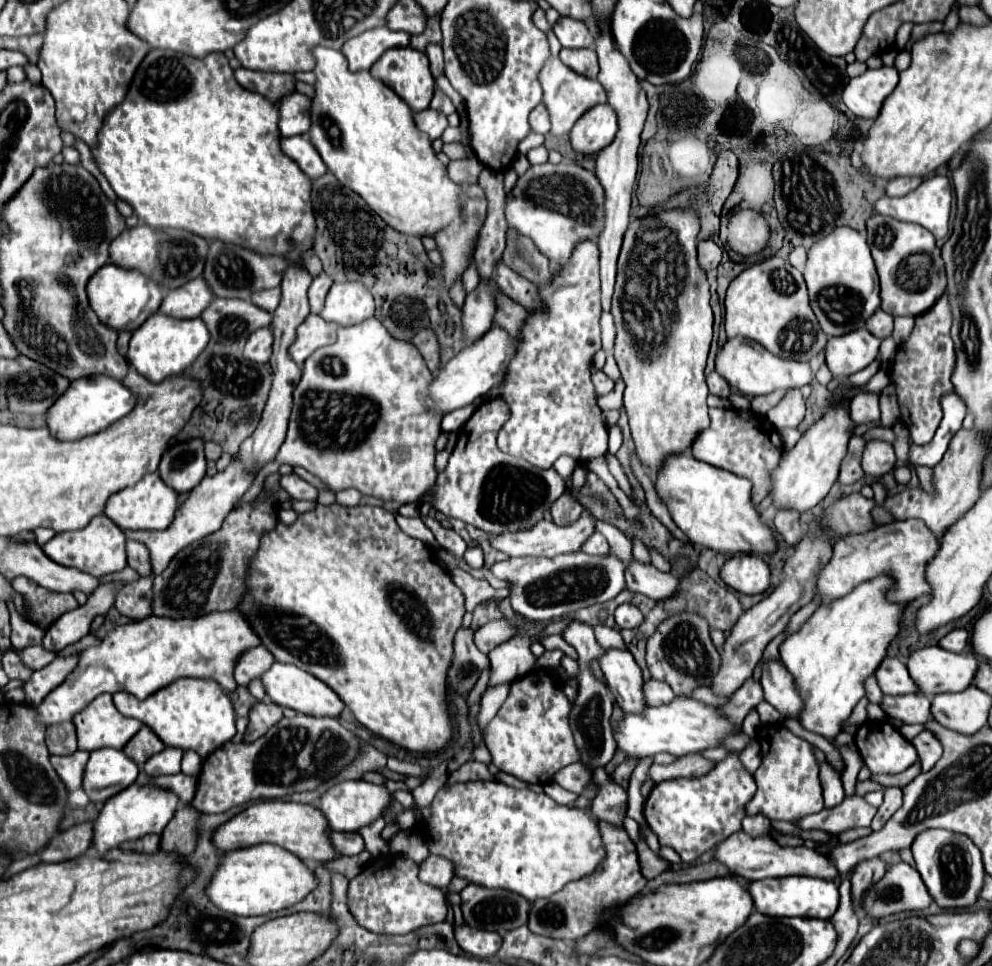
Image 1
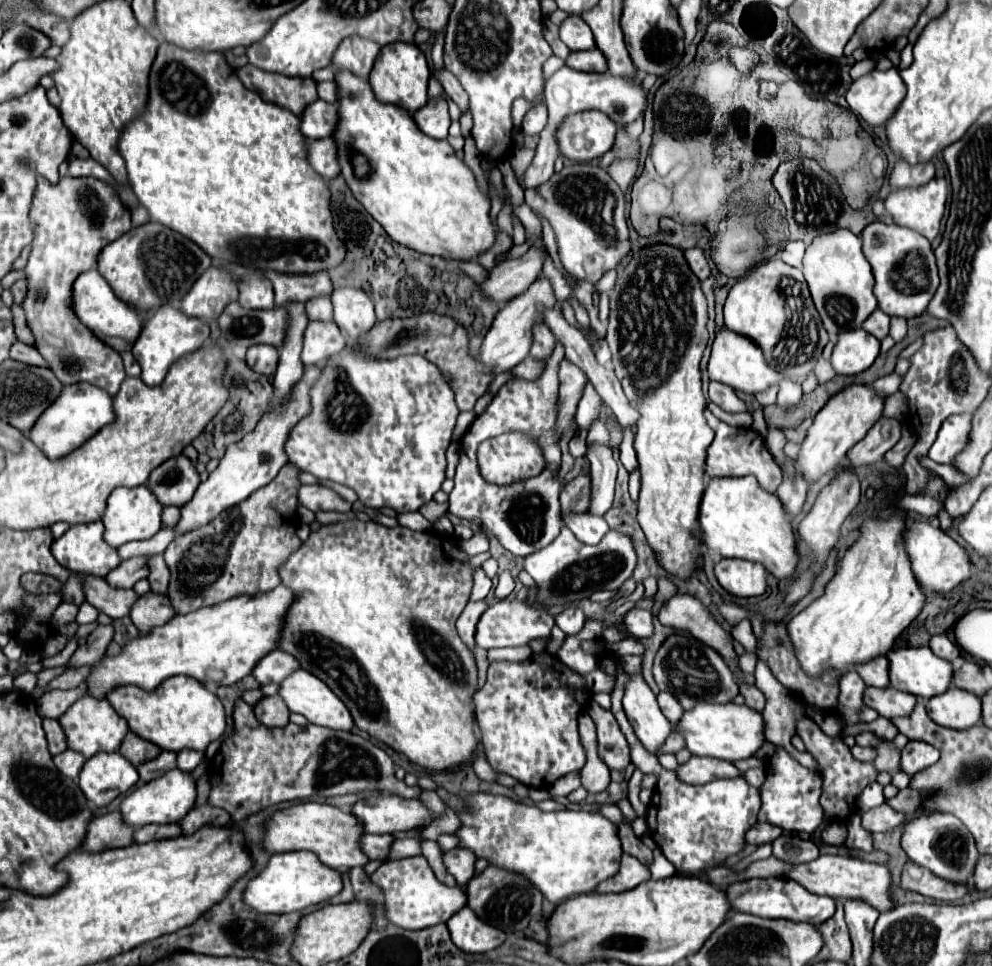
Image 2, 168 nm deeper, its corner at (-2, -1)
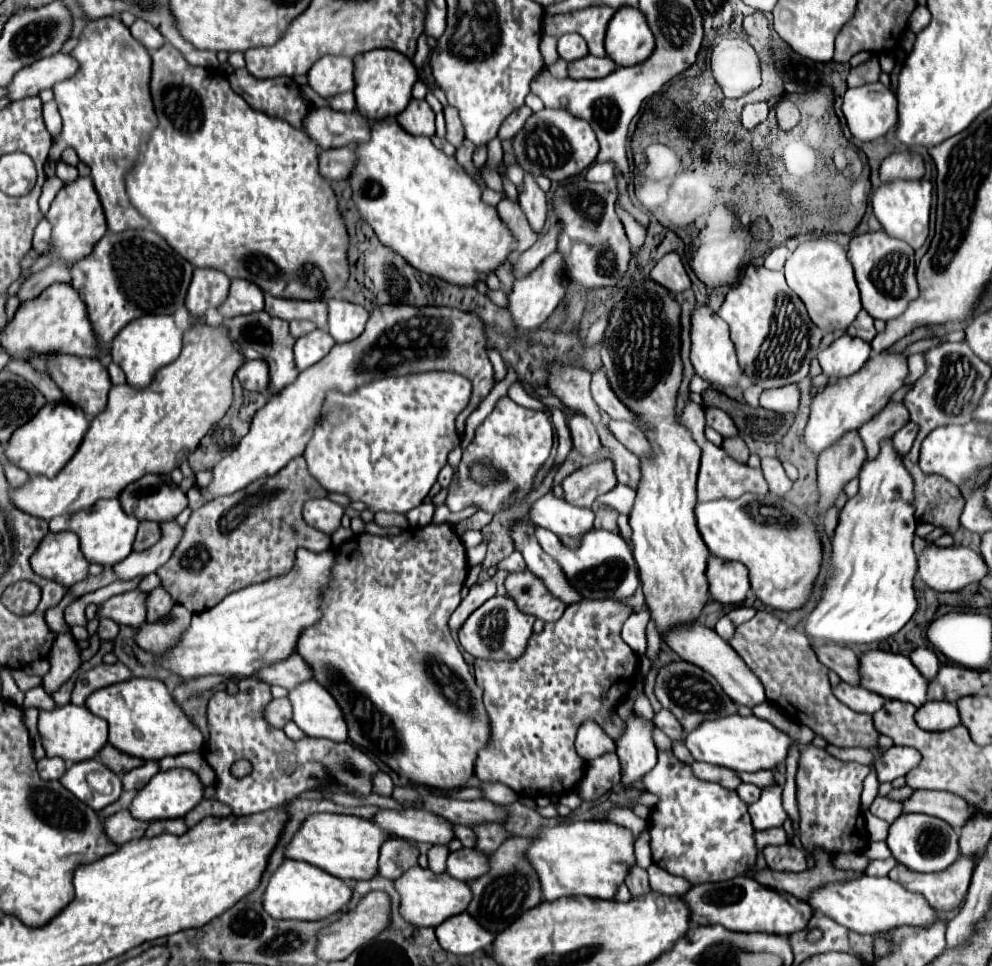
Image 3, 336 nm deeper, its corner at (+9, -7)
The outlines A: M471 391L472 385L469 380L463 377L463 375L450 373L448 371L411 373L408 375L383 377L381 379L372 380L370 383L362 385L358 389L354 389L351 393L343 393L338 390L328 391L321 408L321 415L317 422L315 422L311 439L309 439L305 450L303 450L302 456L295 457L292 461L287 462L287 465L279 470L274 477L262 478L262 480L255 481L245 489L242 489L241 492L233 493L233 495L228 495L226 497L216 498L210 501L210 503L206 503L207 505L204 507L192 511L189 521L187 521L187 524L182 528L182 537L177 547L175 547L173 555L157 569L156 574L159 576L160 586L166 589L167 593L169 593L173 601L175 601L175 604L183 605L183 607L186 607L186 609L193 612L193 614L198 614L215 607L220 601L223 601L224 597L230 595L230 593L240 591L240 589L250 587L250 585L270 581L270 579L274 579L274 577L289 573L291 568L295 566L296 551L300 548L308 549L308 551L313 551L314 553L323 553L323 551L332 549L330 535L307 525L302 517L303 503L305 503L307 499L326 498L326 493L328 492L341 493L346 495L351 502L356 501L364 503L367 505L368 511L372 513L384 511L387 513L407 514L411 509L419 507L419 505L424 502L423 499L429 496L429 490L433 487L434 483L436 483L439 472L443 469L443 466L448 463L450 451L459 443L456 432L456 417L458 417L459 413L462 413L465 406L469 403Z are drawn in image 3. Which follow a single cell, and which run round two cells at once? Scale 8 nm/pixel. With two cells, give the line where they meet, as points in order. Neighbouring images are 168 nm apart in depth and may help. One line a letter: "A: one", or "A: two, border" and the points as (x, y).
A: two, border (301, 456), (304, 458), (308, 472), (328, 491)

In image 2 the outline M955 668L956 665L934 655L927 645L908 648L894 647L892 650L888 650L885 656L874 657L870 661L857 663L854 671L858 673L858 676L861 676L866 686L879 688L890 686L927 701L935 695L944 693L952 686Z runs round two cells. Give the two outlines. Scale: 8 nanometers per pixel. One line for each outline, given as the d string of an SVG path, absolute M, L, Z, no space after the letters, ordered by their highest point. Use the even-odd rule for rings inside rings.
M916 646L908 648L894 647L885 654L889 664L890 687L911 693L917 698L927 701L935 695L940 695L952 686L952 676L956 665L941 659L932 653L929 646Z
M885 656L874 657L870 661L857 663L854 671L861 676L866 686L885 688L889 687L889 664Z

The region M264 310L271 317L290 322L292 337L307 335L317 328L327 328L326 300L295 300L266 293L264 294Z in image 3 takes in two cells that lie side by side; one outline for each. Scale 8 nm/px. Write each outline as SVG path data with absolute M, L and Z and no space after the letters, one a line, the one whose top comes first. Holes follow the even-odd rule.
M264 294L264 310L271 317L293 320L308 320L317 324L318 329L326 329L328 308L326 300L295 300Z
M293 320L290 322L290 333L292 337L301 337L317 329L317 324L308 320Z

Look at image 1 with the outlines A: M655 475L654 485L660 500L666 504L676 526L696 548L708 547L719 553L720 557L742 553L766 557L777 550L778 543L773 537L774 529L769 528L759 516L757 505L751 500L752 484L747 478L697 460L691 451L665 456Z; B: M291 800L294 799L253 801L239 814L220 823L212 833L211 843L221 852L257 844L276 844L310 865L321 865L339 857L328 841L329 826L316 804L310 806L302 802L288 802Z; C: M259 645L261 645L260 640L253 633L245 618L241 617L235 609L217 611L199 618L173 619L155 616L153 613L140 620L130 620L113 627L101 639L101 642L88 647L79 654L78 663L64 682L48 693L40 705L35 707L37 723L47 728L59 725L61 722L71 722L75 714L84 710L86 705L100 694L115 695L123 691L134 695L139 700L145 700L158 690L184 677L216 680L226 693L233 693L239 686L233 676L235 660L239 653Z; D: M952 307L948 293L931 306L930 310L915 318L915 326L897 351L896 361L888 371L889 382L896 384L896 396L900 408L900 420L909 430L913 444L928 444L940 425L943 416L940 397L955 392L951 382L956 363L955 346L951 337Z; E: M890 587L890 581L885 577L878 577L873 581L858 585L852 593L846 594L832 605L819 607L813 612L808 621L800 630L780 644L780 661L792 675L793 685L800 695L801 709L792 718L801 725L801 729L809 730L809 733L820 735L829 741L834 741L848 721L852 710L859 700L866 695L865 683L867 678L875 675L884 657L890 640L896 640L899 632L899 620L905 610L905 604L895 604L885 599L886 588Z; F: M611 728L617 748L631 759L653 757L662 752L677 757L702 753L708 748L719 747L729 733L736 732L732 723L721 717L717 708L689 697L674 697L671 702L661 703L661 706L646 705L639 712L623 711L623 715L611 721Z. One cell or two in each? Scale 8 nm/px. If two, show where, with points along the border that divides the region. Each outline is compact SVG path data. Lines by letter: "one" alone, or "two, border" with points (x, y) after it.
A: one
B: one
C: one
D: one
E: one
F: one

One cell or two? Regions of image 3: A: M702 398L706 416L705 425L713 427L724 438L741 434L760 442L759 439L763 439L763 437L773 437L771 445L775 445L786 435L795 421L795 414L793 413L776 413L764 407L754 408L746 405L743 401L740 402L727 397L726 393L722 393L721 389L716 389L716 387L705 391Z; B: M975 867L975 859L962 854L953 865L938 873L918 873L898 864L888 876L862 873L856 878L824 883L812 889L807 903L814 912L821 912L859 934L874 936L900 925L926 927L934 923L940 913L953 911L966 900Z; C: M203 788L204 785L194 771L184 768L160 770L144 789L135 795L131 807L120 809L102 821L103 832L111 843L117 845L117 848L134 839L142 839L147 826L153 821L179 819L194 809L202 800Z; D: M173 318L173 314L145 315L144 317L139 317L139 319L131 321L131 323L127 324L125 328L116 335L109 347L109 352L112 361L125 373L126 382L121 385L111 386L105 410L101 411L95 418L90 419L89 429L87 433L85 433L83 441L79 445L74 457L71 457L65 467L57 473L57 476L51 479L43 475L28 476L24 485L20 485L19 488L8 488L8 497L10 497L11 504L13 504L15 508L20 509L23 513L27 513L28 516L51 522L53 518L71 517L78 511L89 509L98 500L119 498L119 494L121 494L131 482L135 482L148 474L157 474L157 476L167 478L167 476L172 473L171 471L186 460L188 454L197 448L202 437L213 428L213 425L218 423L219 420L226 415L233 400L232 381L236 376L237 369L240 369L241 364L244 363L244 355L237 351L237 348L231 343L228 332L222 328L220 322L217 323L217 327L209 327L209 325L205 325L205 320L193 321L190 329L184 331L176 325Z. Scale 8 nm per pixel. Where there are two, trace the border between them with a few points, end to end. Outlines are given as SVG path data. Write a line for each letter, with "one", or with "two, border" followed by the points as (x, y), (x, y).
A: two, border (704, 406), (713, 405), (720, 408), (734, 422), (738, 433)
B: two, border (888, 875), (904, 888), (918, 892), (939, 913)
C: two, border (128, 809), (135, 818), (150, 823)
D: two, border (185, 331), (180, 353), (165, 364), (149, 384), (137, 388), (126, 383)

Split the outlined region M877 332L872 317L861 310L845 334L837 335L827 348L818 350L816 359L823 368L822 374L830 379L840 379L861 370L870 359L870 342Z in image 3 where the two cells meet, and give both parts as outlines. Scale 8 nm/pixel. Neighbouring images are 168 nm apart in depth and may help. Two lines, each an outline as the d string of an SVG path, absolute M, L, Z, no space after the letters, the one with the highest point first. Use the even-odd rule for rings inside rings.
M861 310L846 332L850 337L857 337L863 339L863 341L871 342L878 331L875 329L872 317L865 310Z
M847 332L837 338L827 348L818 350L816 359L823 368L822 374L830 379L853 376L861 370L872 354L871 345L861 338L850 337Z

